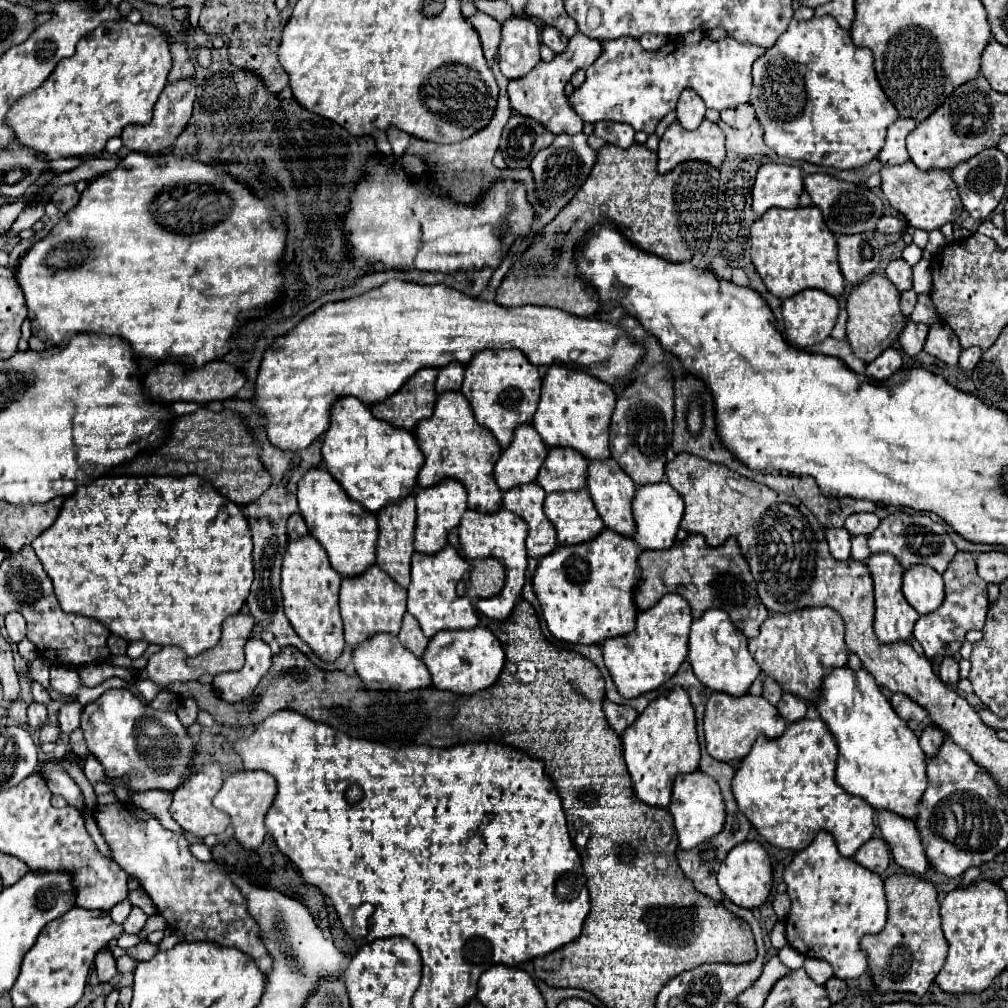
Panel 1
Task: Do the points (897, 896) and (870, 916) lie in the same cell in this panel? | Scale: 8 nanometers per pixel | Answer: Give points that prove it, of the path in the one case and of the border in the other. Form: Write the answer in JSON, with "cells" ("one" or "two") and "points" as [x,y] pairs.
{"cells":"two","points":[[868,972],[868,957],[866,952],[860,948],[860,940],[865,935],[881,932],[886,925],[887,900],[885,897],[884,881]]}

